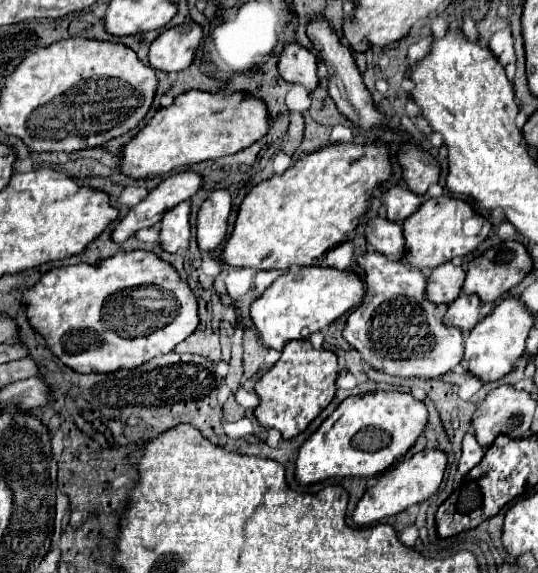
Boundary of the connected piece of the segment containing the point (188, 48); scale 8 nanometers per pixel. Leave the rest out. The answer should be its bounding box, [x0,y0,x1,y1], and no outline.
[148,21,202,73]

